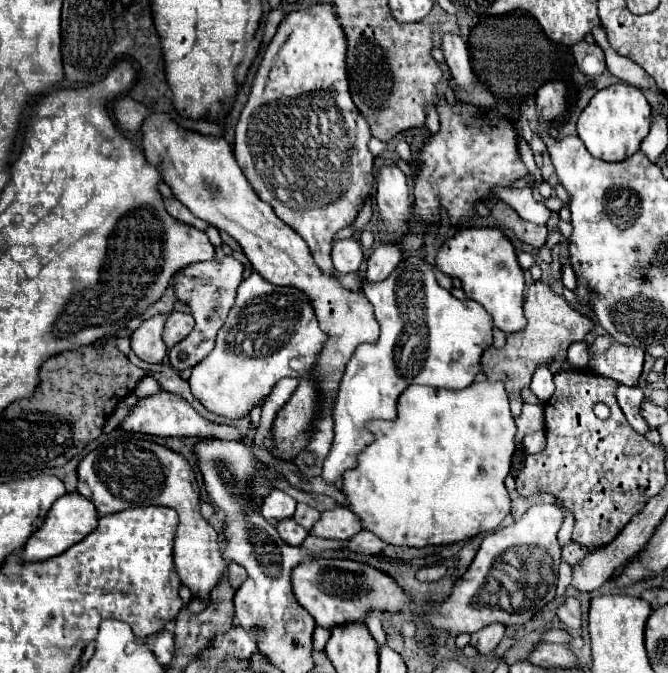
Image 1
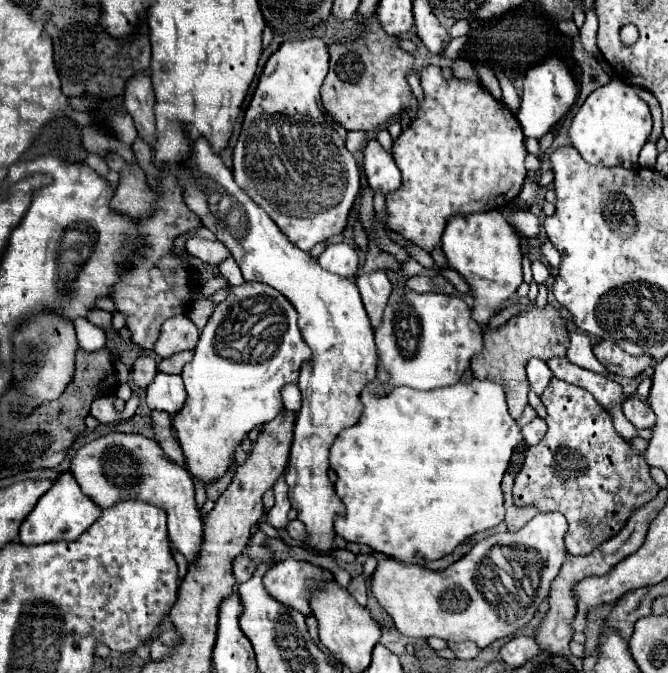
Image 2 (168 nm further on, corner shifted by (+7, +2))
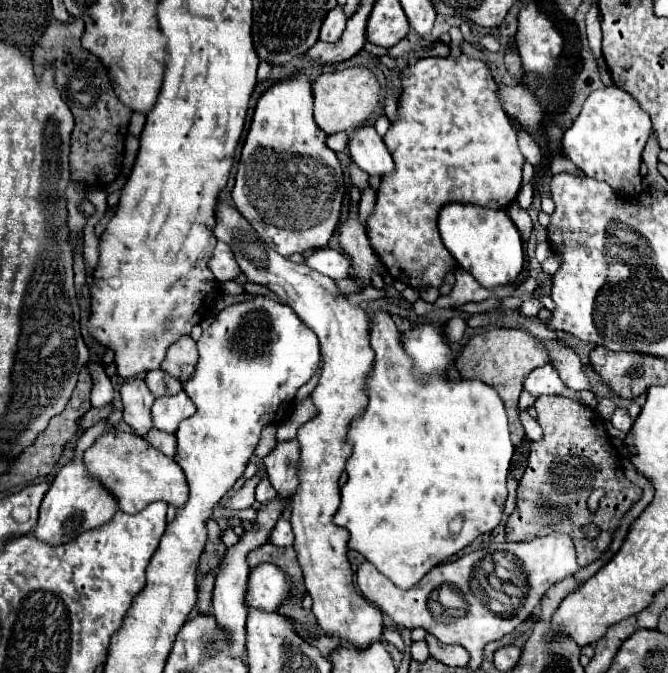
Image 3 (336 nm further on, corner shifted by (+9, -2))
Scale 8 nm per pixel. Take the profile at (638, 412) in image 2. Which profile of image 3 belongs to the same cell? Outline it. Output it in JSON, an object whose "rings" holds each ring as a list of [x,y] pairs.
{"rings":[[[616,408],[614,416],[612,416],[612,426],[622,430],[622,432],[630,432],[632,424],[634,424],[634,418],[630,418],[628,410],[626,408]]]}

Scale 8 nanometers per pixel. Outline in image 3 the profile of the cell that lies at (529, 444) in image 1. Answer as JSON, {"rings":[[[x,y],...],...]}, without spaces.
{"rings":[[[522,412],[522,414],[520,414],[520,420],[522,420],[522,424],[524,424],[524,430],[526,430],[526,438],[528,438],[528,440],[536,442],[536,440],[542,438],[542,428],[540,428],[540,424],[538,424],[528,412]]]}

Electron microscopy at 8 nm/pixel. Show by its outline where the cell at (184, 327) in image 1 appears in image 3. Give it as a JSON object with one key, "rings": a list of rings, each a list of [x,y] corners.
{"rings":[[[180,336],[178,342],[170,344],[160,368],[164,372],[168,372],[170,376],[176,376],[184,382],[190,378],[190,374],[196,366],[196,360],[198,360],[196,342],[192,340],[192,336]]]}

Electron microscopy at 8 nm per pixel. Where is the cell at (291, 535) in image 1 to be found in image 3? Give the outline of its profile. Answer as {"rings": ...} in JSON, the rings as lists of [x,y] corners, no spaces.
{"rings":[[[296,440],[278,442],[276,448],[264,458],[268,480],[284,502],[290,500],[290,496],[296,492],[296,486],[298,486],[296,464],[298,464],[298,442]]]}

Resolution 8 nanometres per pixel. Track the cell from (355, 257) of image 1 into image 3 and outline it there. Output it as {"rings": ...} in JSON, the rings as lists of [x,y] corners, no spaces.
{"rings":[[[322,248],[318,252],[314,252],[312,256],[306,258],[306,266],[310,266],[312,270],[330,276],[334,280],[346,278],[350,274],[350,260],[344,252],[332,250],[332,248]]]}

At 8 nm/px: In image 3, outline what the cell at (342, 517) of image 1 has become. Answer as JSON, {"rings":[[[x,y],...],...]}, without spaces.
{"rings":[[[278,518],[276,526],[274,526],[274,530],[272,530],[270,542],[276,544],[276,546],[292,546],[294,534],[292,534],[292,528],[290,528],[290,522],[288,522],[288,520]]]}

